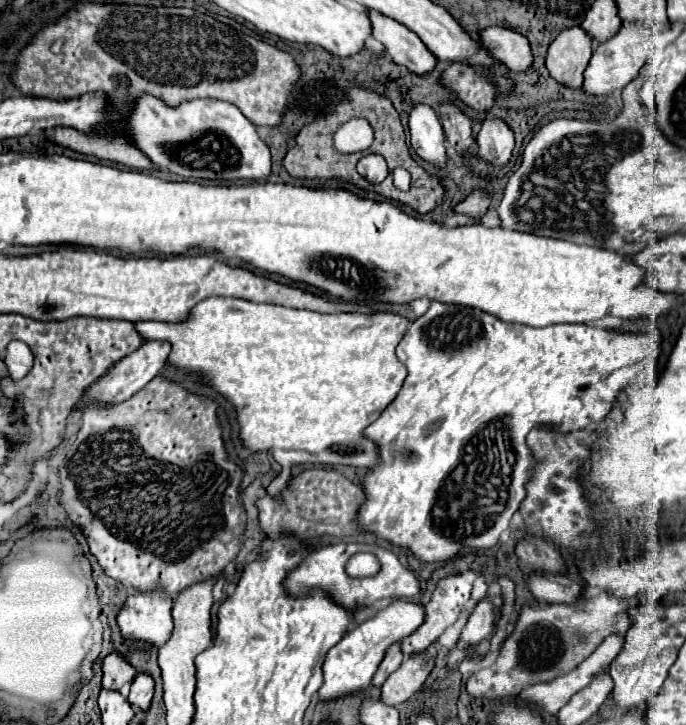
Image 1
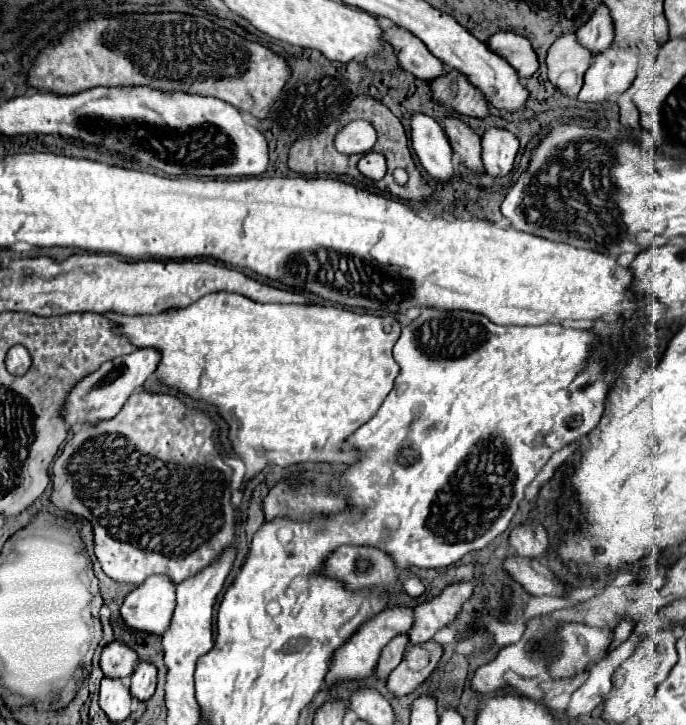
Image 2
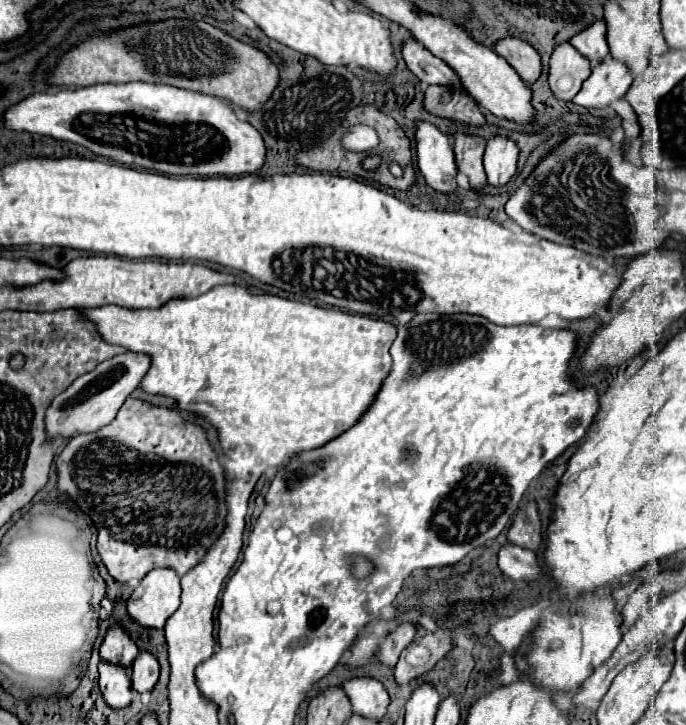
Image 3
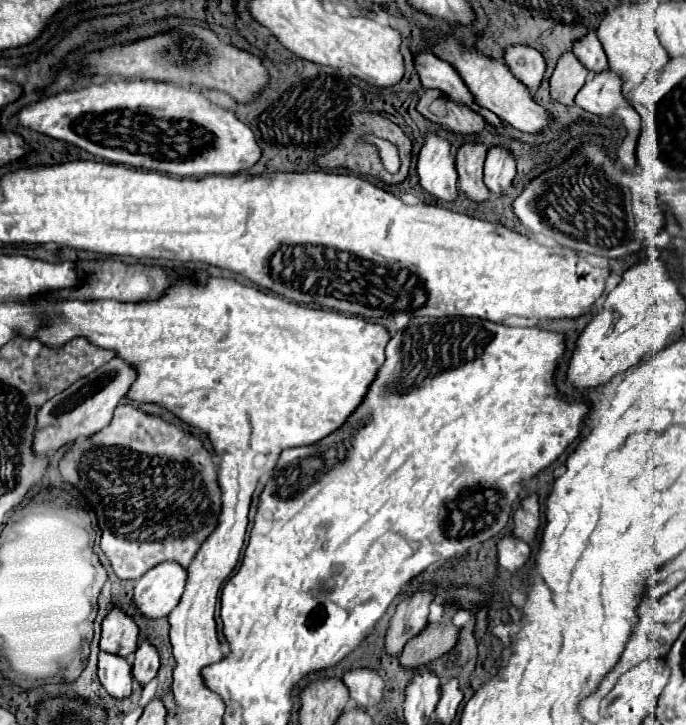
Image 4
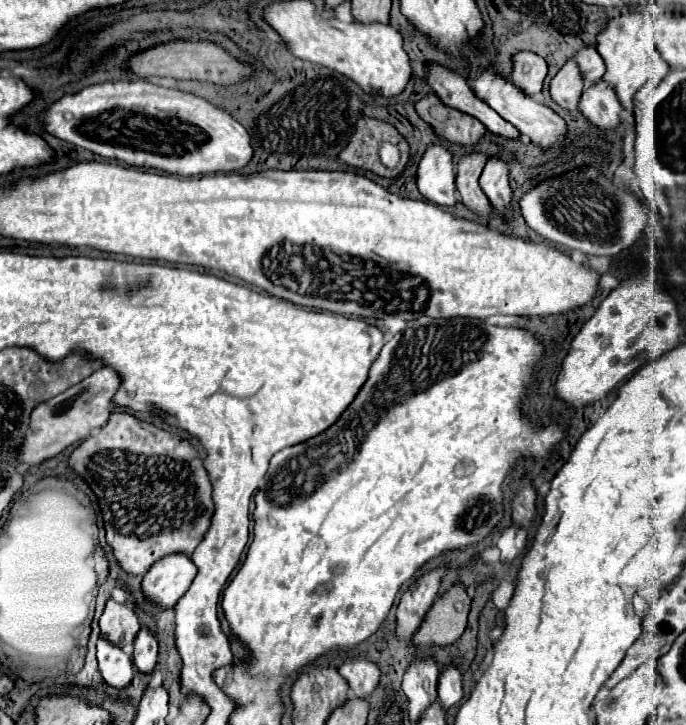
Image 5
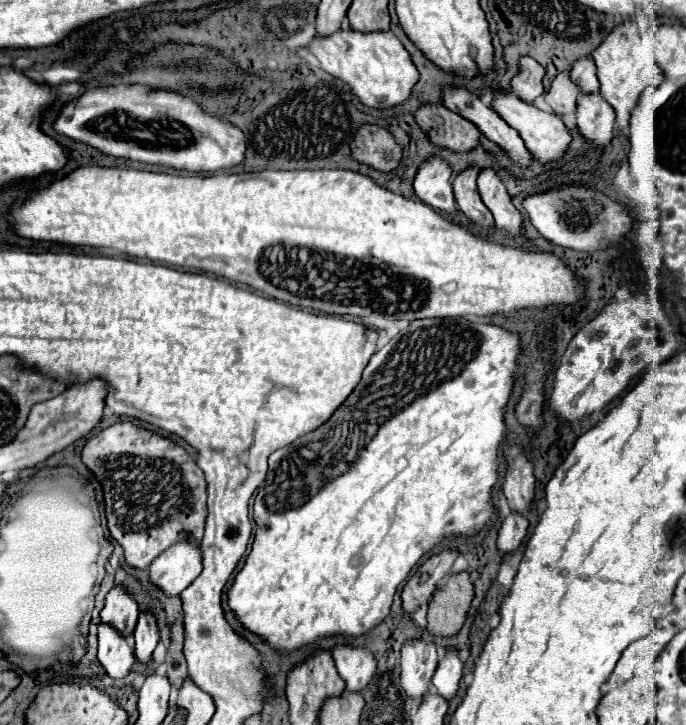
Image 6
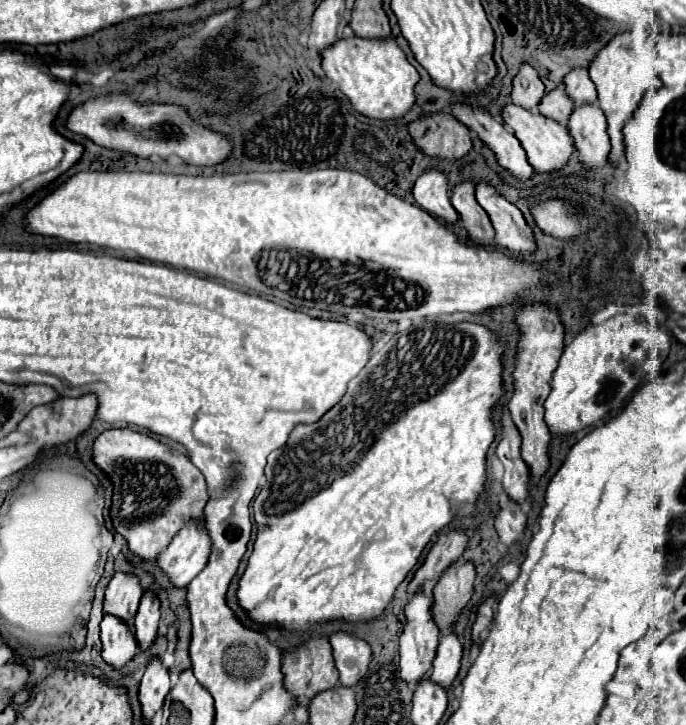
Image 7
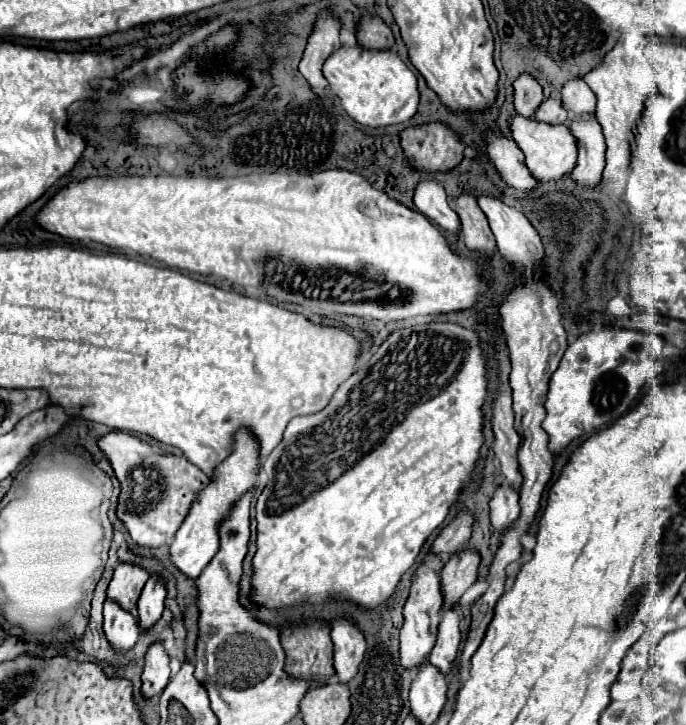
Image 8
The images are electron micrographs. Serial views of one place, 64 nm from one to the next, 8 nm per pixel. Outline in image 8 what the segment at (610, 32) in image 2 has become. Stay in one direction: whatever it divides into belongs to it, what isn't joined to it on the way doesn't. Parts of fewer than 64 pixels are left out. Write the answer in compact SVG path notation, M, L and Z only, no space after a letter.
M572 78L562 88L562 104L572 114L582 112L596 112L596 96L584 82L584 78Z

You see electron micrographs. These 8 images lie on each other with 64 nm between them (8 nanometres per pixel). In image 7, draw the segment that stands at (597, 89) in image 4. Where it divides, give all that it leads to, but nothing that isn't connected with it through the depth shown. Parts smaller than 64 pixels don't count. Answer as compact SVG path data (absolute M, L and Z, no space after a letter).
M578 104L570 116L570 134L576 142L580 160L590 166L604 166L610 140L608 140L608 122L598 104Z

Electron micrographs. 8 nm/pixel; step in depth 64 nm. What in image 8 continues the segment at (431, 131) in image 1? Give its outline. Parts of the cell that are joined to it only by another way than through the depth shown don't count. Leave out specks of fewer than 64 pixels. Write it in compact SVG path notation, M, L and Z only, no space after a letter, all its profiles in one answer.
M424 180L414 190L414 206L426 218L446 232L456 234L460 228L458 214L448 206L446 190L436 180Z

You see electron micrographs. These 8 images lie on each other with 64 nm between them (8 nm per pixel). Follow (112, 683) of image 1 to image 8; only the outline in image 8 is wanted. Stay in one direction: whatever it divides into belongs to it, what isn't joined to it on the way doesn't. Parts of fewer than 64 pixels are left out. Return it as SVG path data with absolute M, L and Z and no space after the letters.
M118 564L110 580L110 586L106 590L106 596L114 604L120 604L120 608L128 612L136 612L136 602L146 580L148 580L148 574L140 566Z

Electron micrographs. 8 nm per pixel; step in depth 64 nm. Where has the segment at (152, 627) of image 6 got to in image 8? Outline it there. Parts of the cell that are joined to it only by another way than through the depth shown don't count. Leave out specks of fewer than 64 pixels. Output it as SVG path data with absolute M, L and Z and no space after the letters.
M150 576L138 600L138 612L136 612L138 624L142 630L150 630L160 620L164 610L164 598L166 598L166 590L164 590L162 578Z

